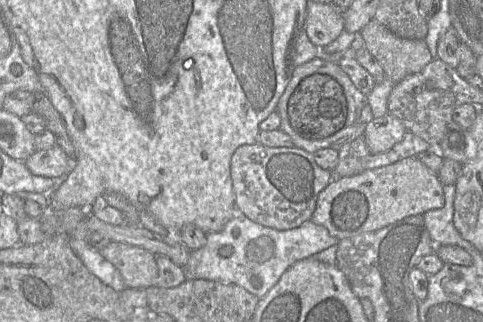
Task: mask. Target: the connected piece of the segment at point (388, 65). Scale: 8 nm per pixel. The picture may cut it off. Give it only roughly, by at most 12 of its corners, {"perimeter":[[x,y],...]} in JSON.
{"perimeter":[[374,18],[360,34],[394,84],[433,60],[425,40]]}

